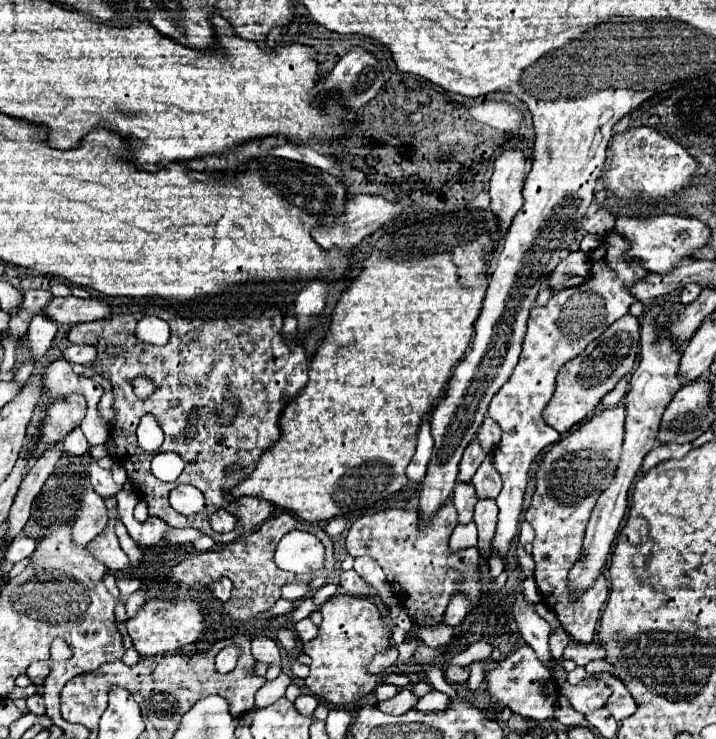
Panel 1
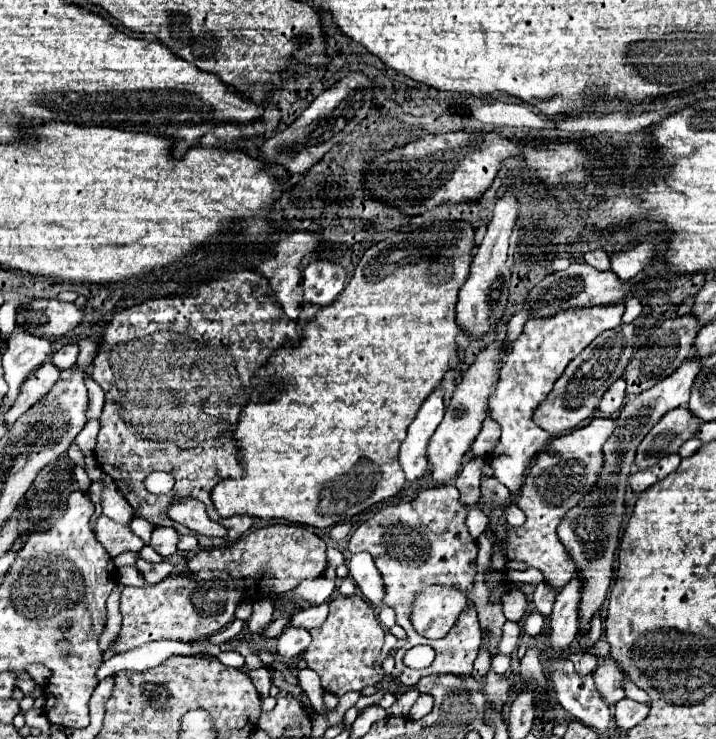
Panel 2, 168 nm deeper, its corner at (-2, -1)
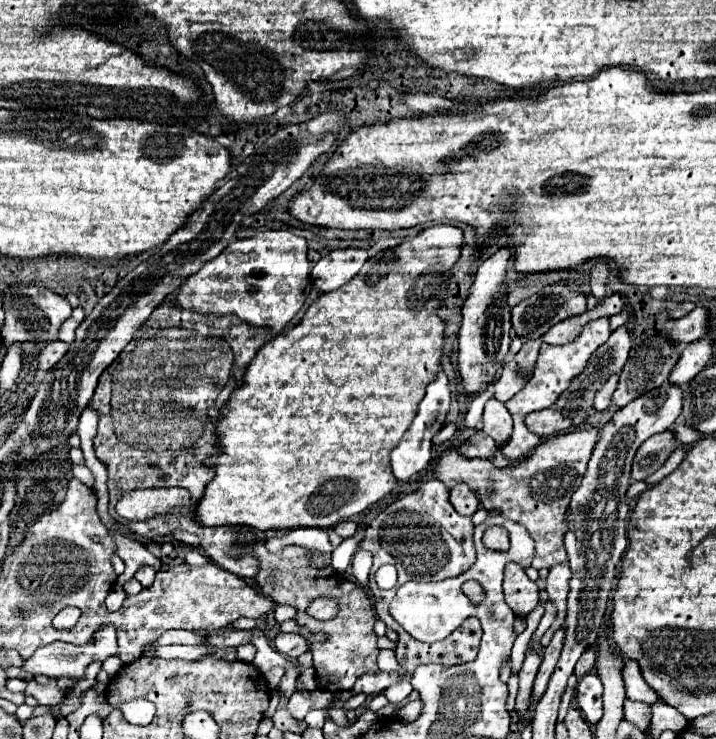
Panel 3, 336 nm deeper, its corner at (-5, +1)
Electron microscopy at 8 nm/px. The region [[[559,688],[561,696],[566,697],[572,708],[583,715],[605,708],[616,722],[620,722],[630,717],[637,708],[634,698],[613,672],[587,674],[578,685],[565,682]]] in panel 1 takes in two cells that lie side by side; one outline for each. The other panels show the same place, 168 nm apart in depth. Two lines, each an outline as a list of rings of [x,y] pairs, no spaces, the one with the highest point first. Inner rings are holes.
[[[600,671],[593,673],[593,676],[595,679],[604,682],[606,687],[611,689],[611,695],[608,696],[603,708],[612,714],[616,722],[622,721],[625,717],[630,717],[635,712],[637,706],[634,698],[632,698],[622,681],[619,681],[613,675],[613,672]]]
[[[587,674],[578,685],[565,682],[559,688],[561,696],[566,697],[572,708],[583,715],[603,708],[608,696],[611,695],[611,689],[606,687],[604,682],[595,679],[593,674]]]

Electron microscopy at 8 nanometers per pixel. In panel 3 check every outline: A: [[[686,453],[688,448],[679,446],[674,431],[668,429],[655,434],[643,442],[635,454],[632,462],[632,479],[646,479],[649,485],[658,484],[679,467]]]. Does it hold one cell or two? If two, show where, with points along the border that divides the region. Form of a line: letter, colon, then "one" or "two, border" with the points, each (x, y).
A: two, border (678, 445), (663, 463), (646, 479)

